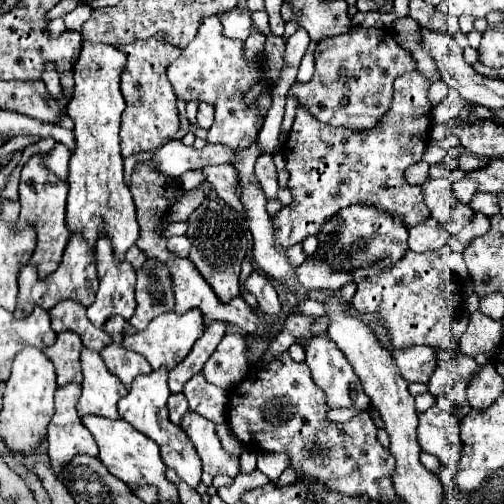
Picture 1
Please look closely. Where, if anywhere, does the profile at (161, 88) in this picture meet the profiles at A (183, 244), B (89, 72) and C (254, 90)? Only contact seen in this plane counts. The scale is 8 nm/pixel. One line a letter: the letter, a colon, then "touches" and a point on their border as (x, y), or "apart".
A: apart
B: touches (123, 99)
C: touches (167, 75)

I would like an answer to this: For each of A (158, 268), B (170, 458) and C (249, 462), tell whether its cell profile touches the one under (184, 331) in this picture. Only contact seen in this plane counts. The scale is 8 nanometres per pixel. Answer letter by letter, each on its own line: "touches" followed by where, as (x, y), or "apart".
A: touches (153, 318)
B: touches (162, 366)
C: apart

